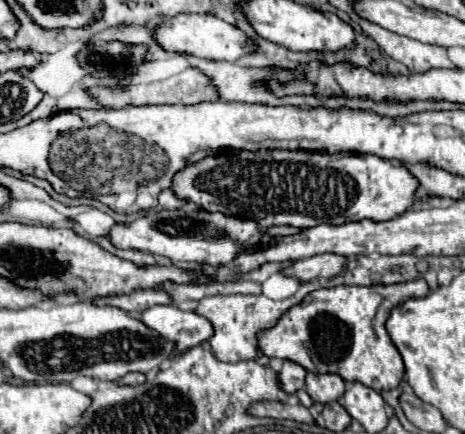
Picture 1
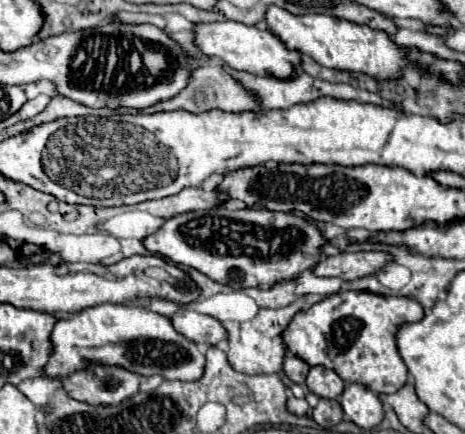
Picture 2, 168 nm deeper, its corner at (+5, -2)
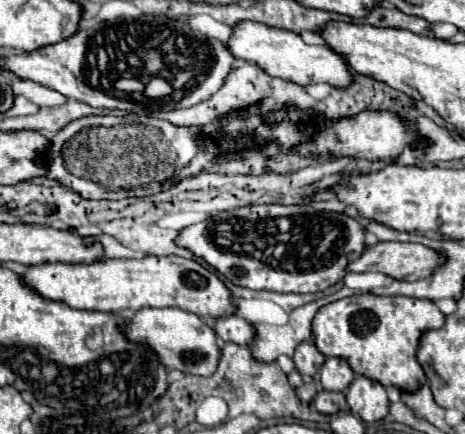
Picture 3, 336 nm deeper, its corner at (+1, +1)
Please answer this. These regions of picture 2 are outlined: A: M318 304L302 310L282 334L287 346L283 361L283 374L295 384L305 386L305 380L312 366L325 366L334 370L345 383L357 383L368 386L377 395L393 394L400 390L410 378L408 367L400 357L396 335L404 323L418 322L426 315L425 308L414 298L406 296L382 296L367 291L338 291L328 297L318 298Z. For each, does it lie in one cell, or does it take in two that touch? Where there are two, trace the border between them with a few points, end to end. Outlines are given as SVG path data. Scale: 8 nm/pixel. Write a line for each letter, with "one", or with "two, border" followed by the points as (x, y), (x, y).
A: two, border (287, 352), (291, 351), (300, 356), (310, 366)

